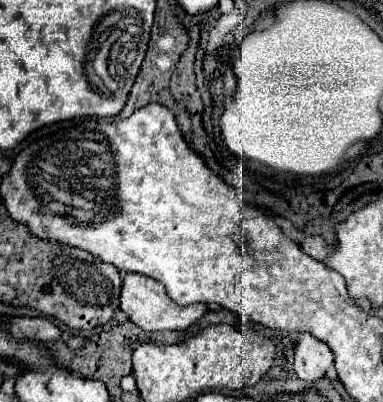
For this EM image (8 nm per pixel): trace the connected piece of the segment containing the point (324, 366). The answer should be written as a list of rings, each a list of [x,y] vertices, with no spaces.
[[[300,334],[300,342],[296,344],[296,354],[294,354],[294,370],[298,378],[306,382],[320,382],[328,368],[334,364],[332,350],[316,340],[310,334]]]

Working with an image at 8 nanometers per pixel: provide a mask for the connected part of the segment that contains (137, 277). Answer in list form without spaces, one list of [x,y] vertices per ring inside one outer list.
[[[126,274],[122,278],[120,310],[128,316],[130,322],[140,326],[142,330],[154,332],[154,330],[184,330],[184,328],[192,326],[196,320],[200,320],[208,308],[204,304],[178,306],[166,296],[162,284],[158,284],[156,280],[142,276],[142,274]]]

